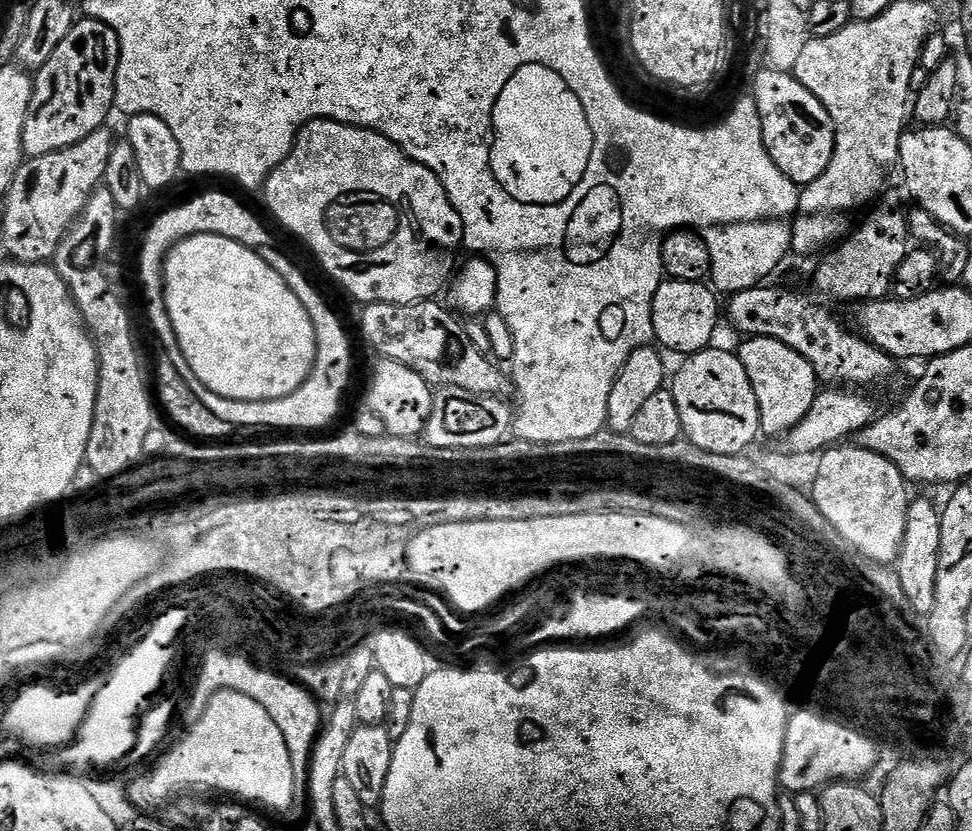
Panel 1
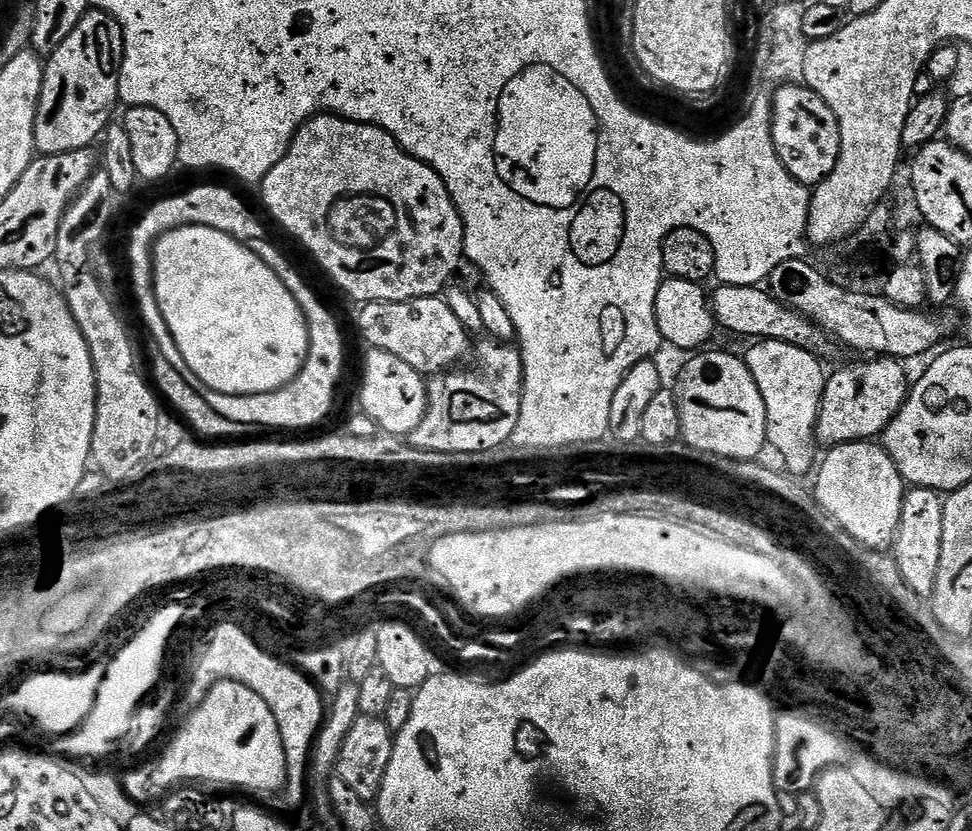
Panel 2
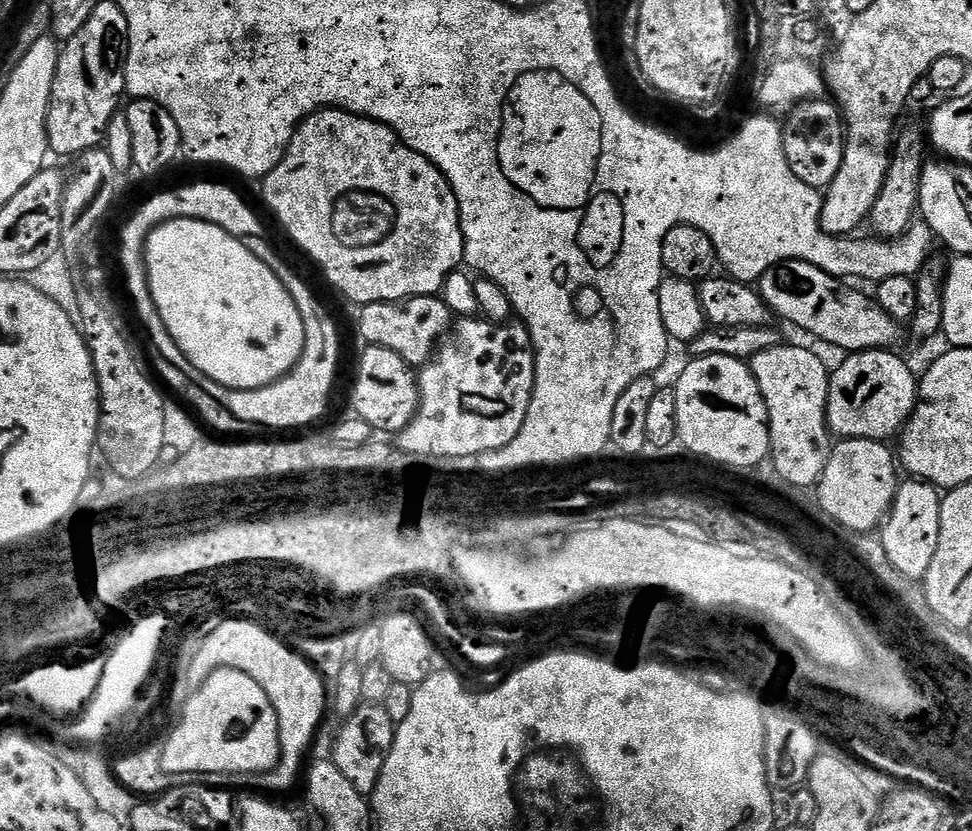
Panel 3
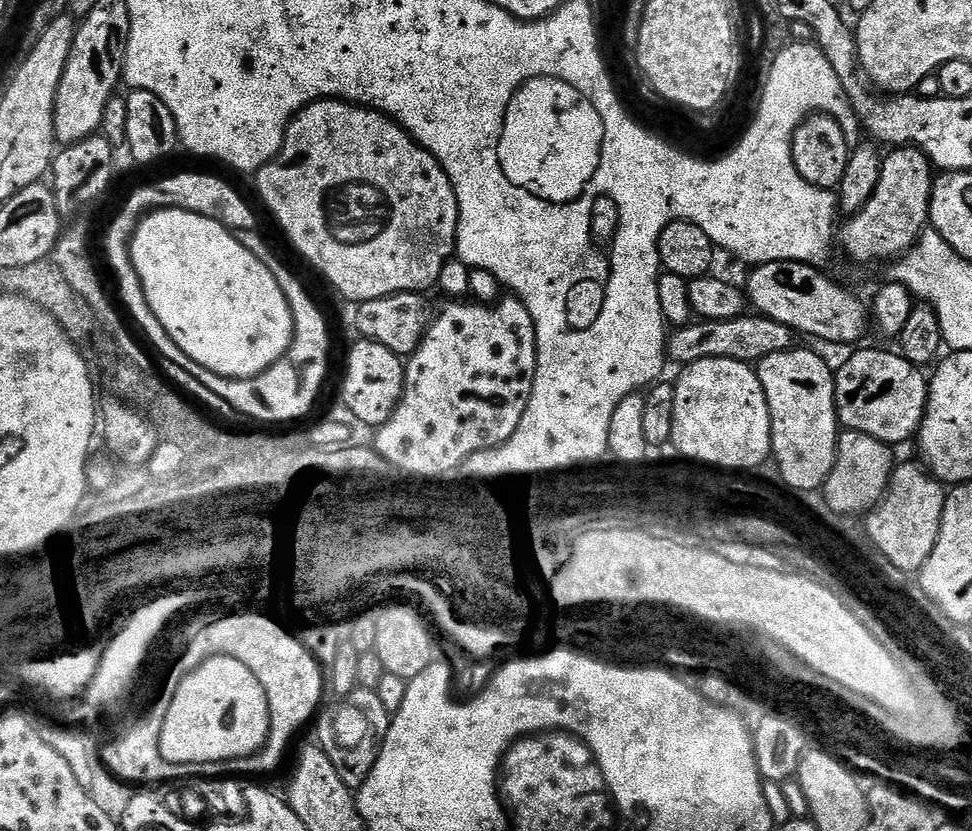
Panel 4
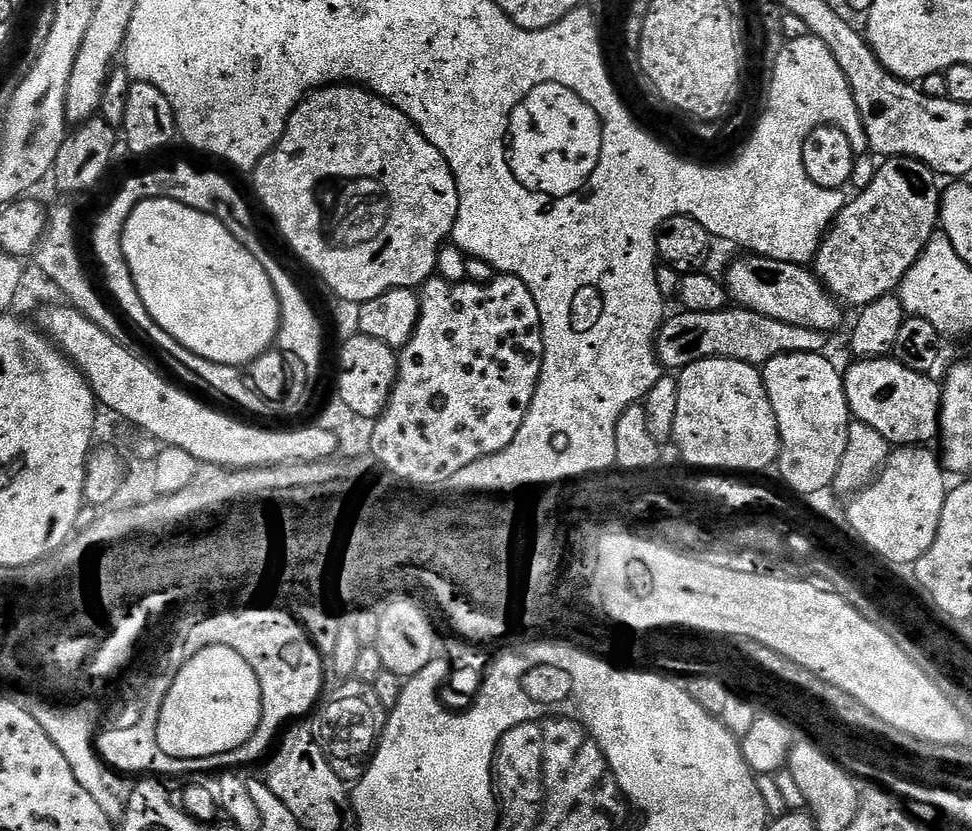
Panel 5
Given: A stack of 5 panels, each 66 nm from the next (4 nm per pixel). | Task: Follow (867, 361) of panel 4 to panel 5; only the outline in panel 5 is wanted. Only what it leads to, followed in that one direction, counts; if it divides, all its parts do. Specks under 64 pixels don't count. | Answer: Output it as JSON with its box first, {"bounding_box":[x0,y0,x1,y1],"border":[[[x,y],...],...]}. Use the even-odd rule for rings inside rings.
{"bounding_box":[842,356,943,447],"border":[[[890,356],[863,357],[855,359],[852,363],[854,364],[850,365],[848,368],[845,367],[842,375],[844,377],[844,393],[847,396],[849,413],[853,419],[865,422],[868,426],[873,426],[874,430],[877,430],[878,434],[886,438],[886,440],[889,442],[889,445],[895,447],[913,447],[921,444],[928,444],[931,443],[939,435],[940,406],[941,398],[943,396],[943,389],[939,383],[936,384],[932,380],[934,378],[931,375],[910,370],[909,368],[902,366],[901,363],[898,363],[896,359]]]}

